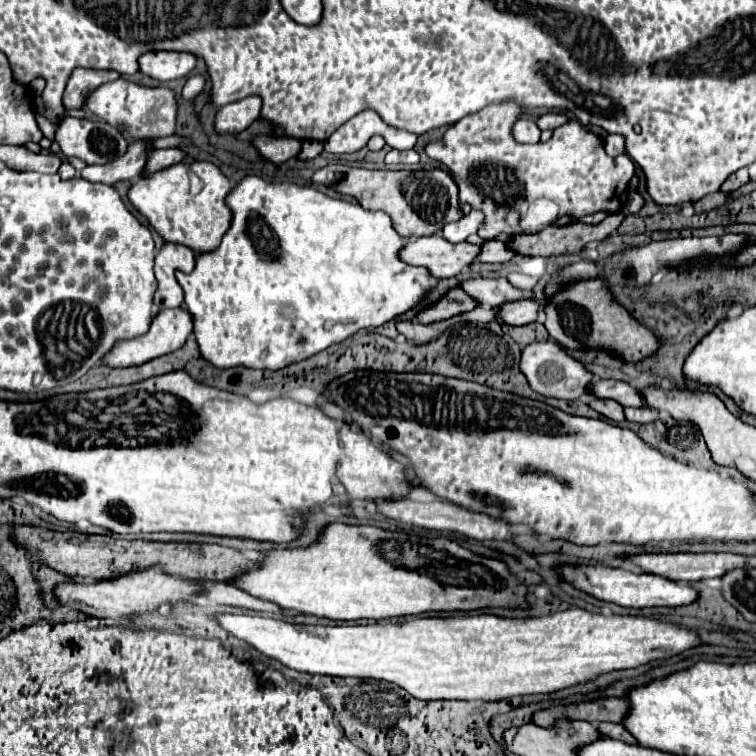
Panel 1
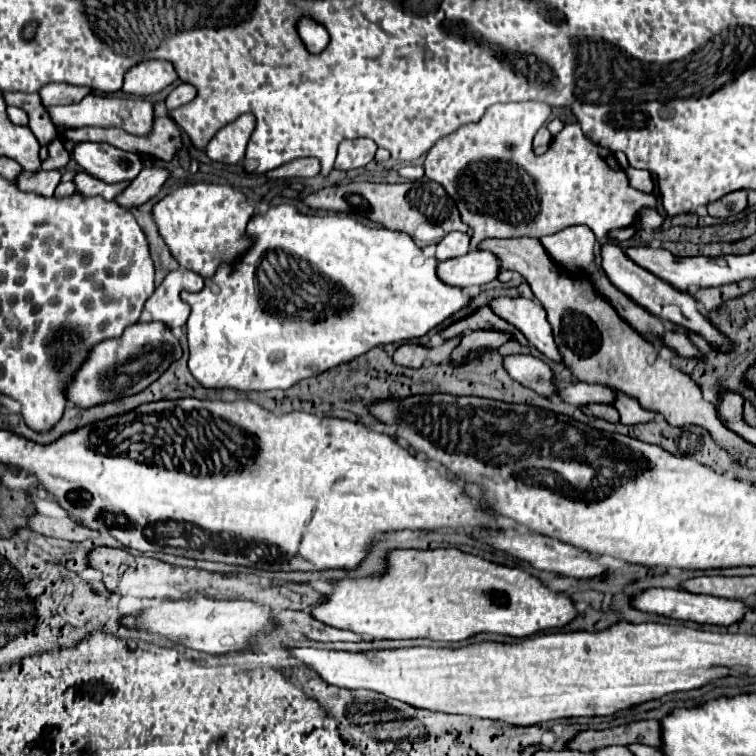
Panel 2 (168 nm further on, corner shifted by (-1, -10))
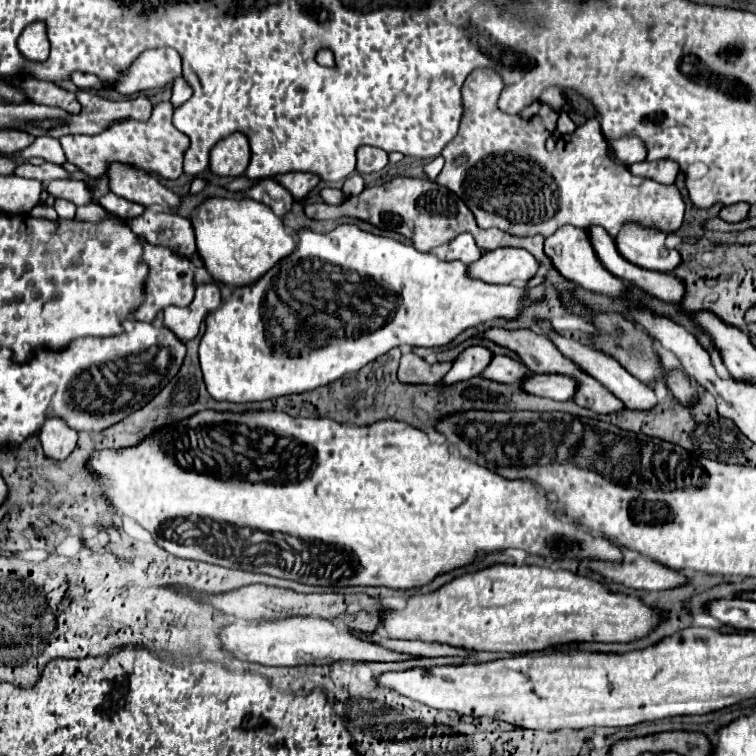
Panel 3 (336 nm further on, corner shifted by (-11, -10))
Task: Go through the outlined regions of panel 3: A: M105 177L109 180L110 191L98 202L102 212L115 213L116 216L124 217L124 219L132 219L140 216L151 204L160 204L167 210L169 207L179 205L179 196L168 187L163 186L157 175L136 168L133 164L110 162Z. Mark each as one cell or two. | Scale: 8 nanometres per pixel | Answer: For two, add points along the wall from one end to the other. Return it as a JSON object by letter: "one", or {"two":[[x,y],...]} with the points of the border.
{"A":{"two":[[110,191],[128,199],[146,207]]}}

